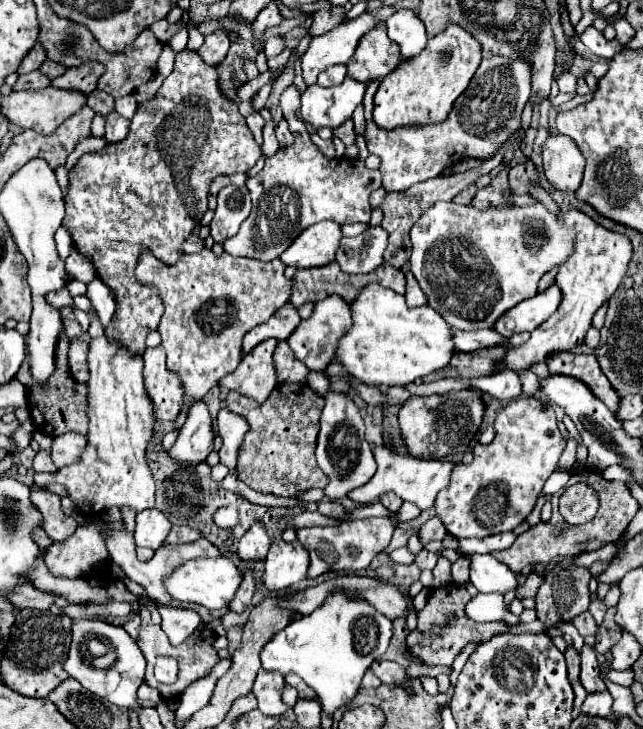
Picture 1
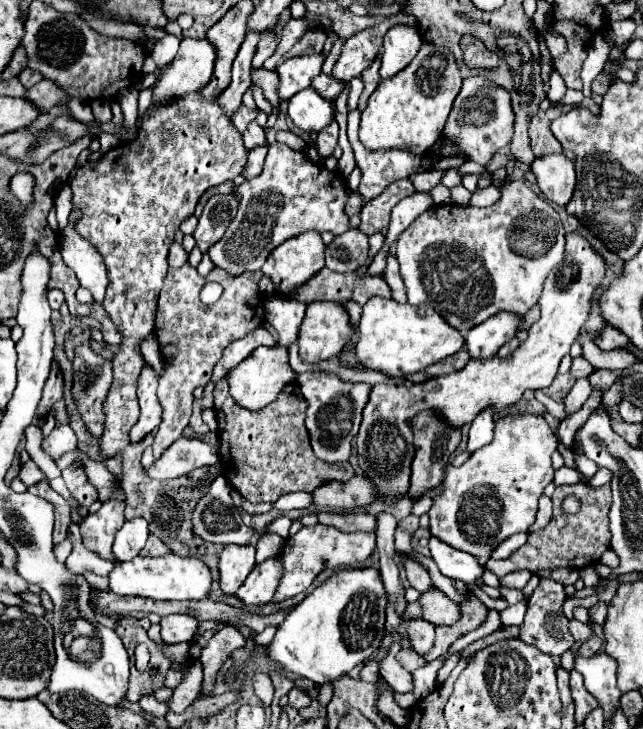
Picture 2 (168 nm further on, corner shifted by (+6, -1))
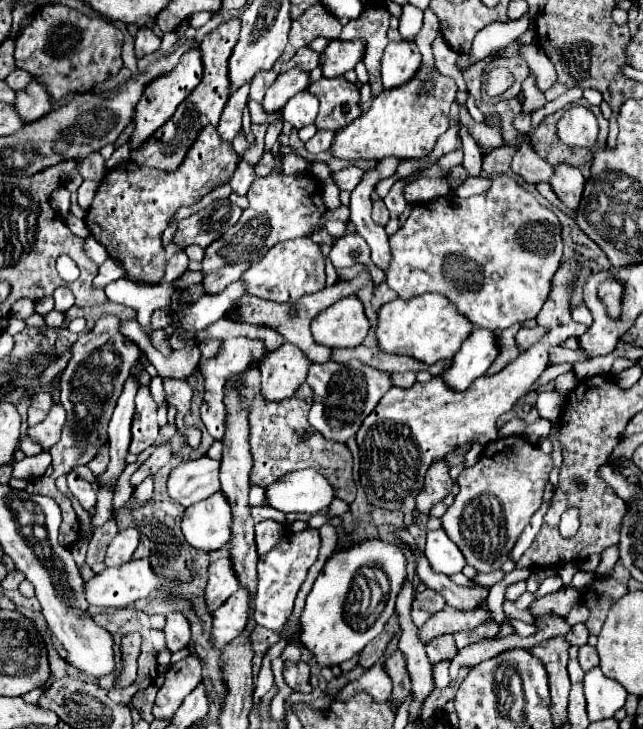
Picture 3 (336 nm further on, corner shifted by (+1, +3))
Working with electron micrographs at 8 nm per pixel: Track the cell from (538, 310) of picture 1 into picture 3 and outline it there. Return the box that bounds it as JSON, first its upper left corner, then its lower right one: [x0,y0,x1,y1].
[443,328,499,390]

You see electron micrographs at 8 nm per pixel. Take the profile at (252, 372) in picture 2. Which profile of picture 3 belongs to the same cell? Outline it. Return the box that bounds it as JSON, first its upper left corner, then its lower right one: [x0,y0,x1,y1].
[257,342,309,402]

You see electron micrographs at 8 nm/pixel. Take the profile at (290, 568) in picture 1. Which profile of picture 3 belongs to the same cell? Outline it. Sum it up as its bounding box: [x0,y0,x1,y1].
[213,586,251,648]

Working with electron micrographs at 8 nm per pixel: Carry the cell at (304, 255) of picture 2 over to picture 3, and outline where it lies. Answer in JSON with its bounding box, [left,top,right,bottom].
[241,236,325,302]

